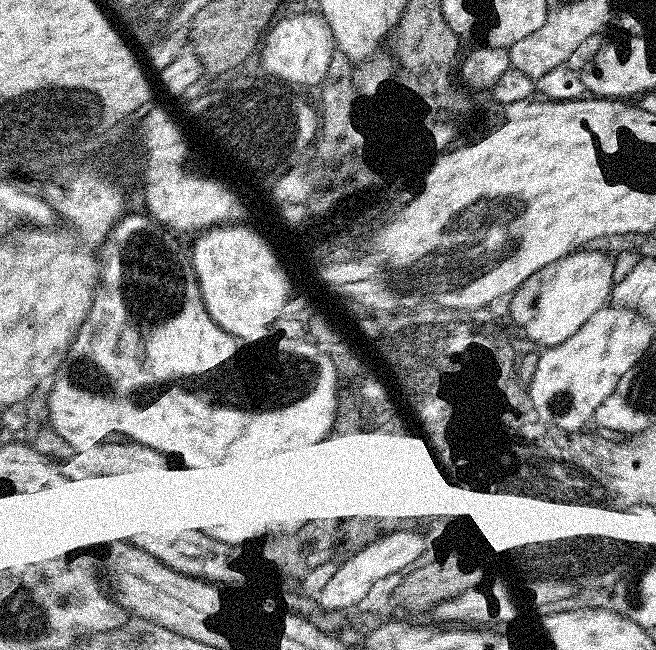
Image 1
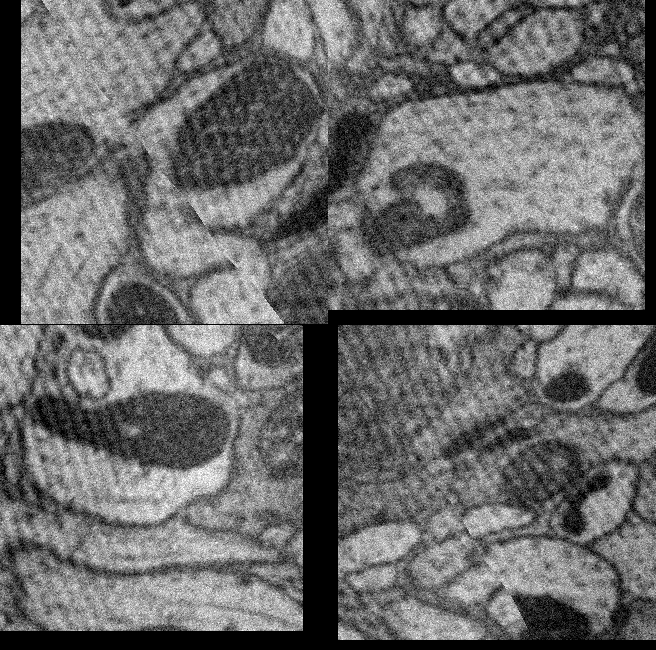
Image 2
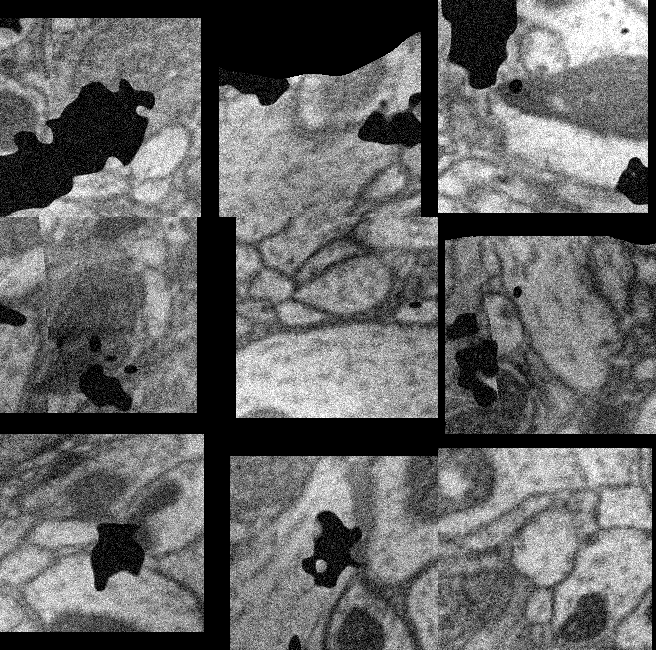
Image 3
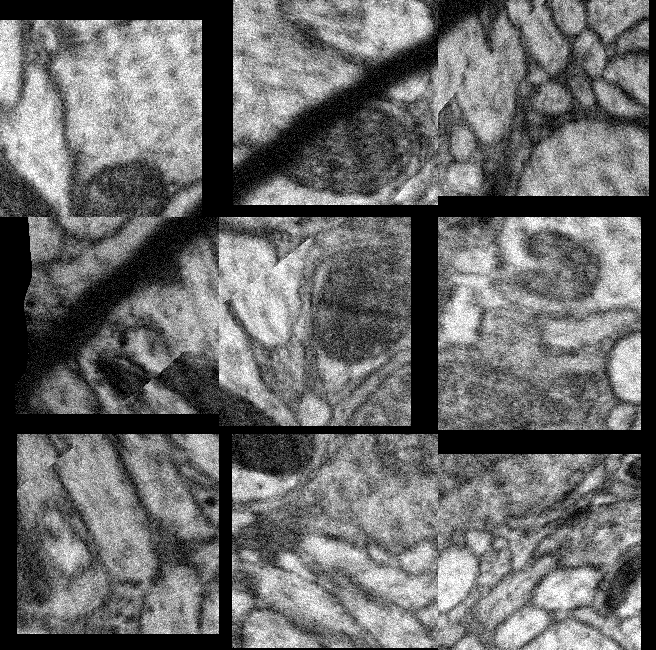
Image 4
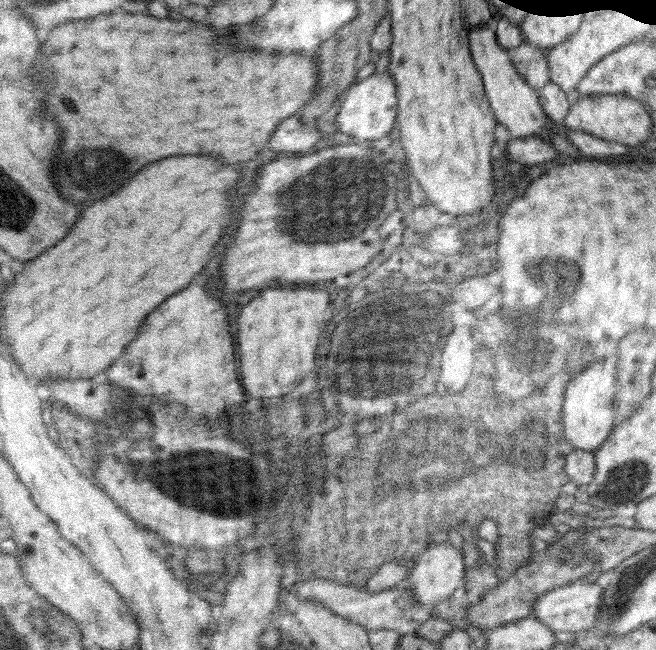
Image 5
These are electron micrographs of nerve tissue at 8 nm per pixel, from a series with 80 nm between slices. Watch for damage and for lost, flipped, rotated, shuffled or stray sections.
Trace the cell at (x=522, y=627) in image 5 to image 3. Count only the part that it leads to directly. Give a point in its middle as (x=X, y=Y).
(x=16, y=569)

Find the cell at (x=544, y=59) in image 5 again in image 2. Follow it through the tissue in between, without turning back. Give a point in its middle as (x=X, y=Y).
(x=421, y=26)

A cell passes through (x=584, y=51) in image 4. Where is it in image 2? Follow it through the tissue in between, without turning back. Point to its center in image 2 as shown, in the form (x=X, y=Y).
(x=449, y=49)

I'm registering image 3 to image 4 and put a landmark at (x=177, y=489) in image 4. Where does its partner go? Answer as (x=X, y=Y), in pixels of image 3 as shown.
(x=568, y=200)

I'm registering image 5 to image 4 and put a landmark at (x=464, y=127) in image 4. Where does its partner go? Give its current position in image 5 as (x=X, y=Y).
(x=422, y=194)

